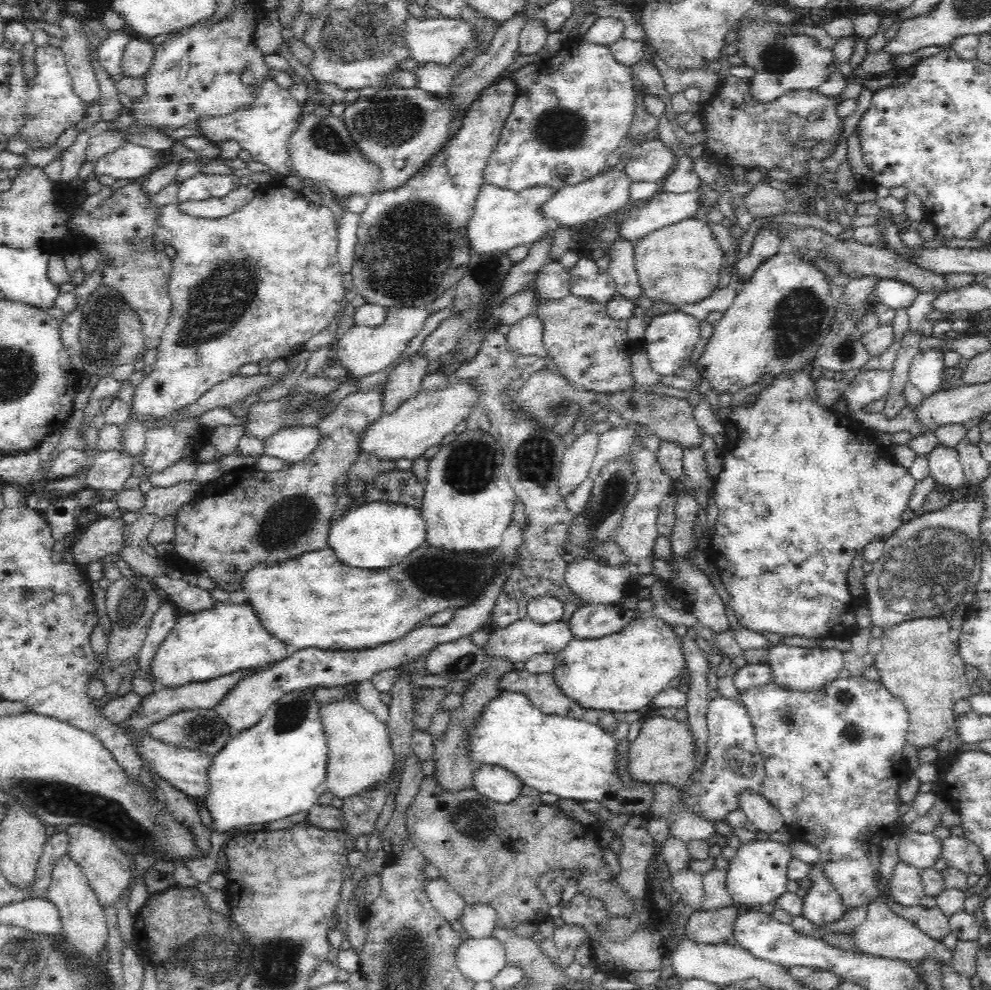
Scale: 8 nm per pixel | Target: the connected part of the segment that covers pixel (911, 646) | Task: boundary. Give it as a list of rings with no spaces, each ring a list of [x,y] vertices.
[[[947,617],[919,618],[885,627],[881,640],[883,647],[875,658],[874,668],[880,674],[879,682],[901,700],[908,711],[910,726],[906,736],[907,744],[917,749],[936,747],[945,737],[949,726],[956,723],[953,720],[956,704],[972,695],[971,685],[964,675],[965,664]]]

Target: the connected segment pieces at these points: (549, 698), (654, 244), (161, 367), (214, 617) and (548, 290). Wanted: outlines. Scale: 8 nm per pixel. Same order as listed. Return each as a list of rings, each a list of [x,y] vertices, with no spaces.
[[[526,669],[514,670],[502,678],[500,687],[503,688],[503,692],[524,695],[544,714],[578,719],[584,719],[586,714],[584,708],[562,694],[550,673],[530,673]]]
[[[700,218],[682,220],[649,232],[636,240],[633,247],[637,275],[649,301],[692,306],[710,298],[719,289],[725,254],[710,224]]]
[[[281,184],[277,188],[268,188],[268,190],[258,192],[256,196],[254,195],[248,202],[241,204],[234,212],[218,218],[184,216],[175,209],[175,206],[167,204],[164,208],[157,209],[155,217],[151,220],[151,227],[145,235],[136,235],[133,240],[132,235],[123,238],[123,242],[127,246],[146,246],[146,244],[149,244],[149,246],[154,247],[156,244],[160,244],[160,246],[170,246],[176,252],[171,258],[173,272],[167,292],[171,303],[171,314],[157,347],[157,361],[153,364],[152,372],[144,377],[142,383],[137,386],[134,392],[132,418],[125,425],[120,426],[130,457],[140,456],[145,450],[146,434],[143,434],[140,429],[132,428],[132,424],[139,421],[141,416],[163,415],[177,408],[182,408],[194,402],[206,390],[239,375],[239,370],[244,365],[257,364],[262,360],[270,360],[271,363],[274,363],[274,360],[284,359],[288,349],[309,341],[330,323],[335,314],[339,312],[345,294],[345,288],[342,286],[343,274],[340,274],[338,260],[336,260],[336,248],[339,244],[339,220],[328,206],[322,206],[318,201],[310,201],[305,191],[293,190]]]
[[[219,603],[212,610],[191,613],[178,618],[166,638],[150,657],[143,676],[161,690],[176,690],[192,683],[212,680],[245,668],[280,661],[291,652],[284,644],[271,638],[260,628],[257,618],[246,605]]]
[[[548,262],[534,280],[537,296],[545,300],[561,300],[572,295],[569,271],[558,262]]]

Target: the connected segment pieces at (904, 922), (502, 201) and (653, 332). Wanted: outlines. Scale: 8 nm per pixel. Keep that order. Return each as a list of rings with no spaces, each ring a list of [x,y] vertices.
[[[881,902],[870,903],[867,916],[862,924],[854,927],[847,934],[849,948],[859,953],[882,956],[887,959],[908,959],[914,965],[915,960],[928,955],[940,955],[947,963],[951,962],[952,953],[942,943],[934,943],[934,940],[924,935],[916,926],[913,926],[906,918],[902,918]]]
[[[484,183],[477,194],[473,215],[466,228],[470,233],[472,249],[483,253],[492,249],[511,249],[524,243],[536,243],[550,237],[558,227],[560,221],[556,217],[546,217],[544,206],[558,194],[558,189],[552,185],[538,185],[532,188],[514,189],[500,188]]]
[[[681,311],[654,317],[648,324],[645,338],[641,342],[645,354],[650,359],[651,368],[662,377],[674,375],[676,370],[690,358],[693,349],[701,340],[700,326],[701,323],[694,317]]]

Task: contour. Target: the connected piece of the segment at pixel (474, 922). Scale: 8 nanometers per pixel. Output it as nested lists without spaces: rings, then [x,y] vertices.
[[[485,904],[467,905],[459,921],[469,938],[492,938],[498,928],[498,914],[494,907]]]

